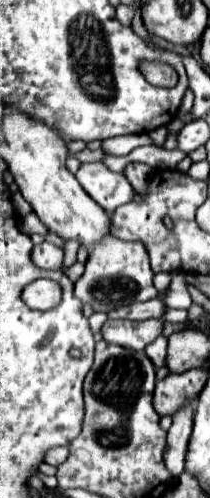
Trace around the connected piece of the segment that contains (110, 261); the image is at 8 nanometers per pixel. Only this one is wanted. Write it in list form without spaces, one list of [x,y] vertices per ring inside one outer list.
[[[107,235],[89,253],[89,259],[85,263],[85,273],[75,283],[75,297],[91,305],[93,311],[103,311],[103,313],[109,313],[111,309],[119,309],[123,305],[131,305],[135,301],[149,301],[149,299],[155,299],[157,295],[159,293],[153,287],[149,257],[143,245],[131,243],[131,241],[125,243],[111,235]]]

